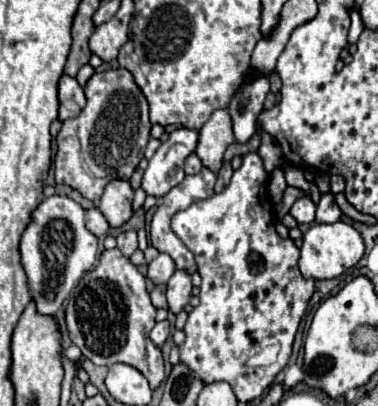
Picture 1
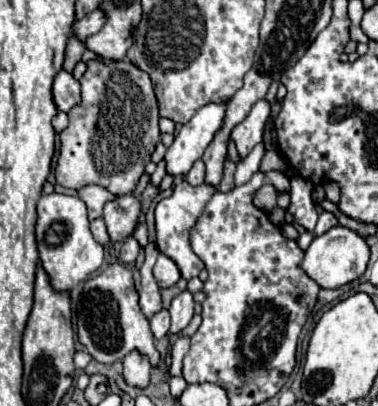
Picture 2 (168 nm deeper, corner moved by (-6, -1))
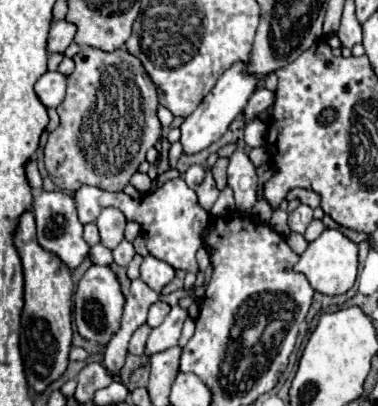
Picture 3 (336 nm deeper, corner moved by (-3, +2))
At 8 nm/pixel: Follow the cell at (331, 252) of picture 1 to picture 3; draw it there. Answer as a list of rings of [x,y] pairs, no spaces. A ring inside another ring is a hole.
[[[326,229],[318,239],[314,239],[308,249],[300,255],[300,261],[294,265],[298,273],[304,273],[314,291],[320,291],[324,295],[340,295],[346,293],[358,273],[358,245],[352,243],[344,233],[338,229]]]

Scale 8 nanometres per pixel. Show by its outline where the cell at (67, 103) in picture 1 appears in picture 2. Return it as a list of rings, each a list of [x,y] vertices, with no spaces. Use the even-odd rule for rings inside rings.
[[[59,72],[53,80],[53,102],[57,110],[69,112],[81,100],[81,84],[69,72]]]

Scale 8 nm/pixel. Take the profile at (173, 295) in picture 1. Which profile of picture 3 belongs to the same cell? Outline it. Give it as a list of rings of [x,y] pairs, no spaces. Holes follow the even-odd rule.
[[[174,305],[172,311],[166,315],[164,323],[160,327],[152,329],[152,333],[148,337],[148,343],[146,343],[146,355],[164,351],[168,347],[174,347],[178,337],[180,337],[180,331],[182,331],[182,325],[184,325],[186,317],[188,317],[186,309],[182,309],[180,305]]]

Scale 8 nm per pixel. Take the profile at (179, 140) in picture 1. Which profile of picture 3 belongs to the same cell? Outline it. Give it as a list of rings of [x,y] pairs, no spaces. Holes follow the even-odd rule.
[[[234,63],[228,71],[224,71],[224,75],[214,85],[214,89],[202,99],[198,109],[192,115],[188,115],[184,119],[184,123],[180,125],[180,131],[182,131],[180,143],[182,143],[182,149],[186,155],[194,155],[194,153],[208,149],[214,141],[218,141],[226,133],[226,129],[234,121],[234,117],[246,107],[250,95],[256,89],[256,81],[258,81],[256,77],[246,73],[244,63]]]

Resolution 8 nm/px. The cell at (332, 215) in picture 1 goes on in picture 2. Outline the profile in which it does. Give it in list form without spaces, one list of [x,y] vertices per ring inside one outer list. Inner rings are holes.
[[[323,212],[321,216],[319,216],[319,220],[317,220],[317,226],[315,226],[315,236],[321,236],[321,234],[325,234],[329,228],[333,228],[333,226],[337,226],[337,218],[331,214],[331,212]]]

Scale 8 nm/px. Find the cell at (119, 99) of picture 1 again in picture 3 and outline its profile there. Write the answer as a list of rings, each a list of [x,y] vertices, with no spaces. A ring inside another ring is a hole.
[[[82,47],[72,59],[76,69],[68,77],[66,99],[56,109],[60,125],[50,131],[44,147],[48,175],[60,189],[70,193],[82,185],[122,191],[138,165],[146,159],[146,151],[154,147],[162,135],[156,117],[156,87],[142,63],[130,55],[126,47],[112,53]]]

